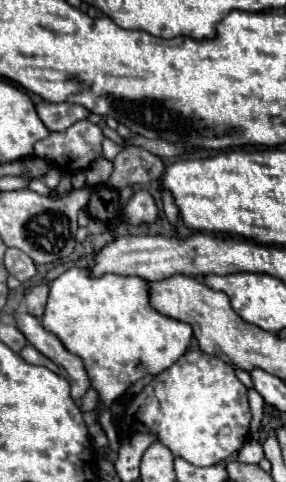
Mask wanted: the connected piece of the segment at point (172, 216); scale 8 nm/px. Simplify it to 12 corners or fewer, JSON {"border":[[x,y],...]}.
{"border":[[168,191],[162,193],[164,213],[170,225],[178,223],[178,209]]}

